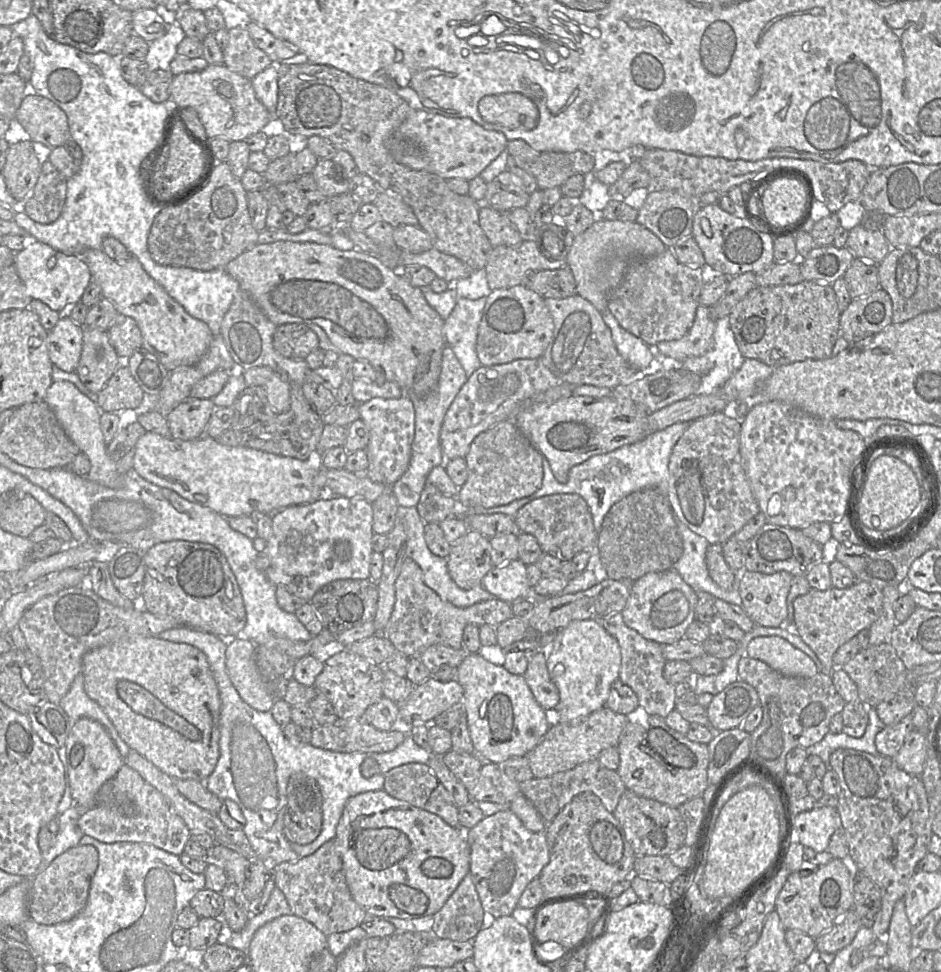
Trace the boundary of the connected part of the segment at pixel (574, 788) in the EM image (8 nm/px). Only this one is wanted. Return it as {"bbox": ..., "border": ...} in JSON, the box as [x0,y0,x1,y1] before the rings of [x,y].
{"bbox":[519,759,627,823],"border":[[[597,759],[551,776],[522,781],[519,787],[521,794],[534,805],[546,823],[551,822],[575,796],[584,792],[596,795],[605,808],[613,813],[620,797],[627,790],[617,771],[606,768]]]}

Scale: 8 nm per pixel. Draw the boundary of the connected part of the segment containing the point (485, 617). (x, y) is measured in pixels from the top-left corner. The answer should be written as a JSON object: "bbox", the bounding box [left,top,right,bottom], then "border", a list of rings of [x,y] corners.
{"bbox":[380,558,513,658],"border":[[[406,558],[401,566],[400,574],[395,581],[395,604],[392,615],[383,633],[380,634],[383,634],[391,641],[397,652],[411,658],[420,656],[424,650],[436,644],[460,649],[462,648],[463,630],[467,625],[497,627],[500,623],[511,617],[513,617],[511,604],[499,599],[482,601],[465,608],[456,607],[442,600],[435,591],[425,585],[423,572],[416,562],[410,558]]]}

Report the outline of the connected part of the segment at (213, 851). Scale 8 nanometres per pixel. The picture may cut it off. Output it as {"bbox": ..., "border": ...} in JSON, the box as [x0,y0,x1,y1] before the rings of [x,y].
{"bbox":[206,845,251,902],"border":[[[221,845],[206,850],[206,862],[221,867],[227,877],[227,887],[220,893],[225,899],[236,902],[235,895],[237,890],[242,890],[251,861]]]}

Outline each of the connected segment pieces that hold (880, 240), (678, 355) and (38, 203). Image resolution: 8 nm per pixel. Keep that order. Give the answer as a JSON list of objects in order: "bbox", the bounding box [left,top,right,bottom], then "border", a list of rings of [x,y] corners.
[{"bbox":[846,224,891,264],"border":[[[861,224],[849,230],[846,247],[854,256],[870,263],[879,264],[891,247],[882,231],[867,230]]]},{"bbox":[656,305,715,361],"border":[[[699,305],[689,331],[680,339],[660,342],[656,346],[665,356],[676,361],[699,357],[713,347],[715,321],[710,317],[709,307]]]},{"bbox":[22,160,67,224],"border":[[[47,160],[32,192],[22,202],[22,210],[35,222],[50,224],[58,219],[66,201],[67,178]]]}]

